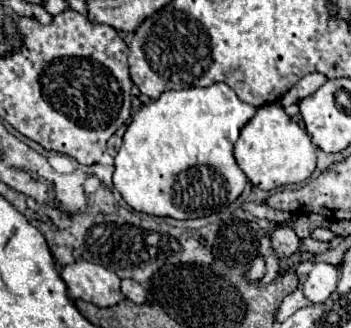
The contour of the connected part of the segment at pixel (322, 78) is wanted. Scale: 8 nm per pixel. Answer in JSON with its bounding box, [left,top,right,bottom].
[277,73,328,107]

